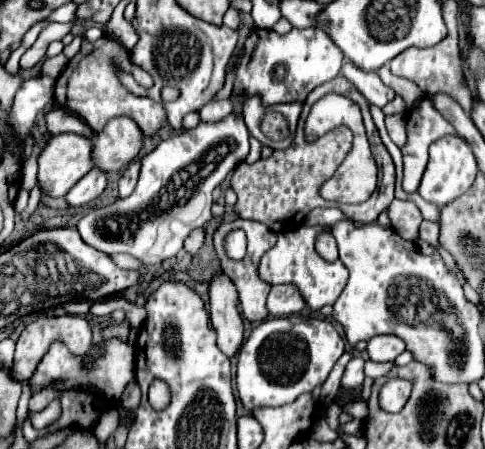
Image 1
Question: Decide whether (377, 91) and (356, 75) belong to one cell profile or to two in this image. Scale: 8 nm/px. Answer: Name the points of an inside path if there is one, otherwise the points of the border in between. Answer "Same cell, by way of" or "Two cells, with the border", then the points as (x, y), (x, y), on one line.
Same cell, by way of (366, 86)

